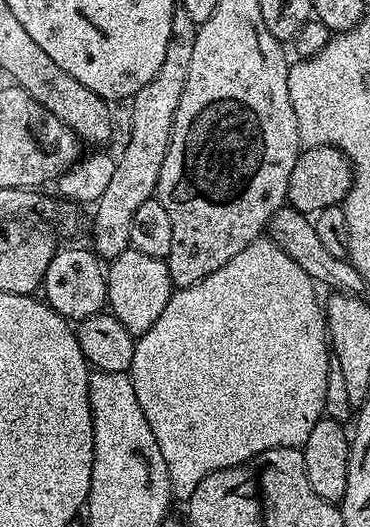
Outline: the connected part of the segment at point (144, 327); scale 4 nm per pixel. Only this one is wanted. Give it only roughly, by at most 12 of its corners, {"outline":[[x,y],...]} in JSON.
{"outline":[[129,247],[105,271],[109,312],[135,338],[173,291],[166,260]]}

